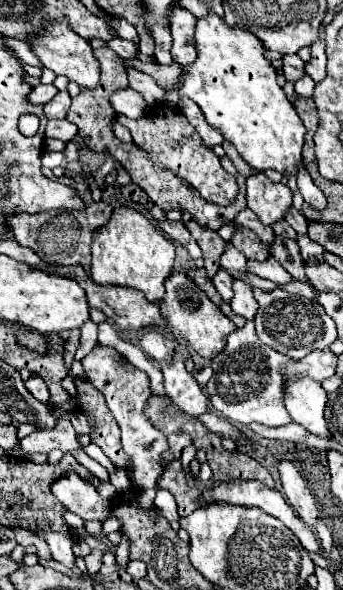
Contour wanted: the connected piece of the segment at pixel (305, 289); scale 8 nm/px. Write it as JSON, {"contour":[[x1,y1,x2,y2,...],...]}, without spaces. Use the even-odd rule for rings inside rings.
{"contour":[[292,280,290,284,280,286,280,288,284,288,284,290,288,290,288,292,294,292,294,294,300,294,300,296,306,296,306,298,314,300,314,288,310,286,310,282,298,282,298,280]]}

